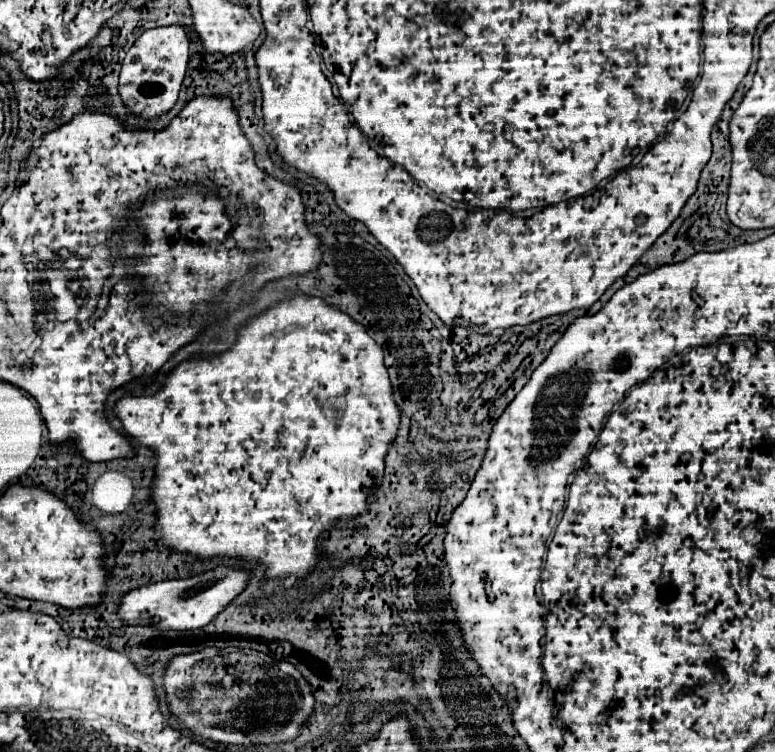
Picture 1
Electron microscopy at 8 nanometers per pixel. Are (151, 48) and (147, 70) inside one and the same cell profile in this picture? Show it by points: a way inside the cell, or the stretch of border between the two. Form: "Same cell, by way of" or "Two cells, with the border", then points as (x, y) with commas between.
Same cell, by way of (149, 59)

